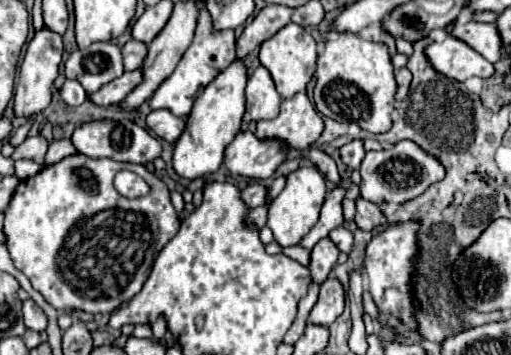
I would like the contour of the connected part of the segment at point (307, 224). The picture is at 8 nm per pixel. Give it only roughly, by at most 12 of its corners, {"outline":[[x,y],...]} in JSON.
{"outline":[[317,167],[287,175],[267,227],[281,247],[319,221],[327,195]]}

